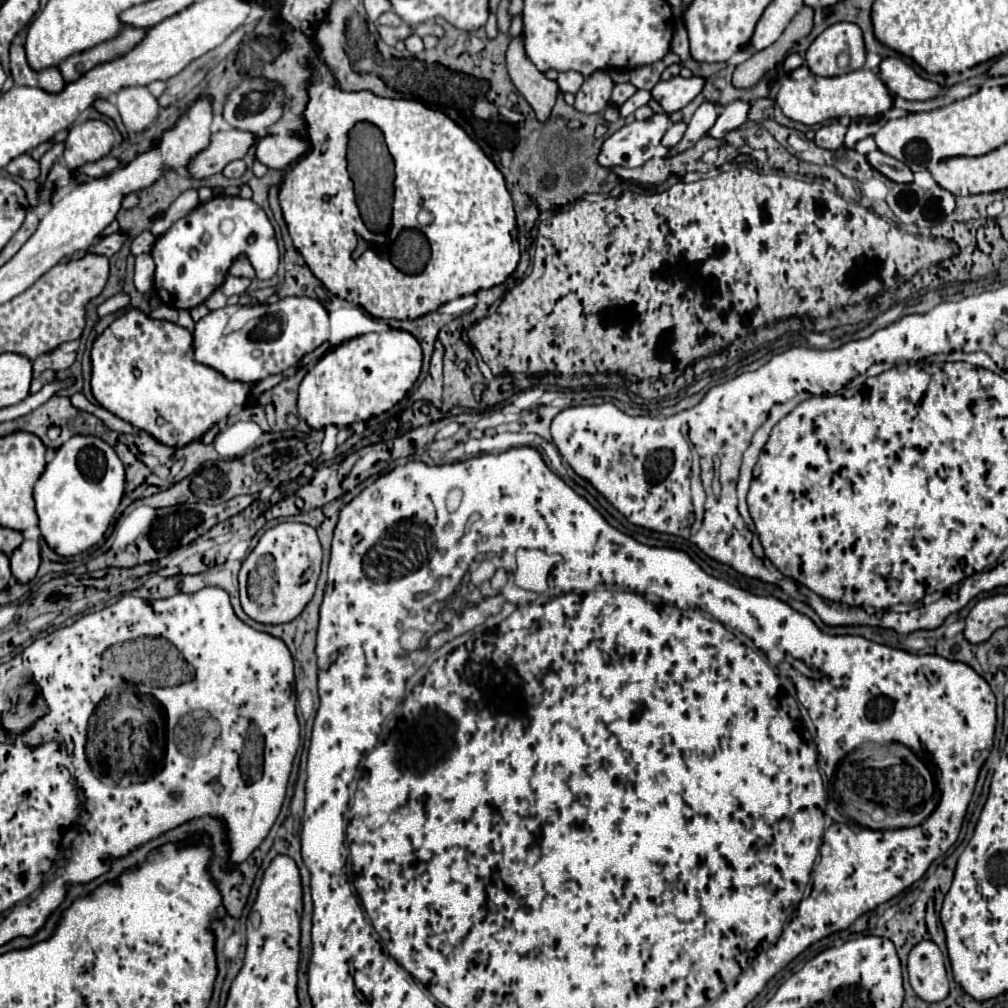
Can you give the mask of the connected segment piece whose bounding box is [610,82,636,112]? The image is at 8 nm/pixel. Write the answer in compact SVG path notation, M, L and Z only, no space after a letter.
M624 82L624 84L616 84L614 86L614 92L612 92L612 100L610 100L610 108L614 112L618 112L618 108L636 92L636 88L630 84L630 82Z

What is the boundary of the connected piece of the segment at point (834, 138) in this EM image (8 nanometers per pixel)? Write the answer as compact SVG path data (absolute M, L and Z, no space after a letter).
M834 122L834 124L822 126L820 130L816 130L814 144L820 148L826 148L826 150L838 150L844 142L844 134L846 134L846 128L842 124Z

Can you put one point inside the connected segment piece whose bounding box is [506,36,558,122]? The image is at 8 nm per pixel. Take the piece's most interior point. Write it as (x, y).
(541, 93)

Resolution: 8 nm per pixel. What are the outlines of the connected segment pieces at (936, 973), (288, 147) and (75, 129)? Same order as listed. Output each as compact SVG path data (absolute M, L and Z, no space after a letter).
M922 940L910 950L908 980L914 992L926 1002L940 1002L948 996L944 956L932 940Z
M270 134L256 144L256 160L268 168L284 170L310 150L310 144L300 134Z
M86 120L82 124L70 126L64 144L64 160L72 170L76 170L86 162L108 156L114 144L114 136L112 128L104 120Z

